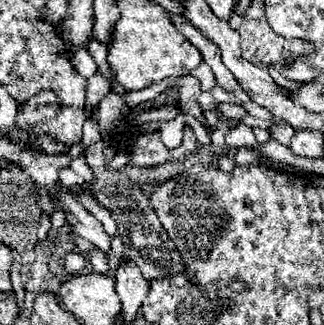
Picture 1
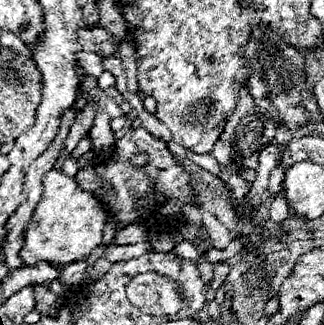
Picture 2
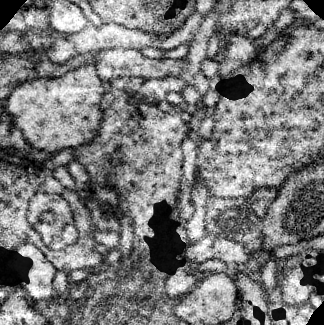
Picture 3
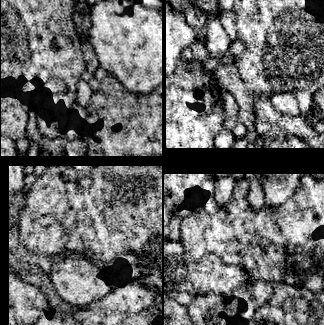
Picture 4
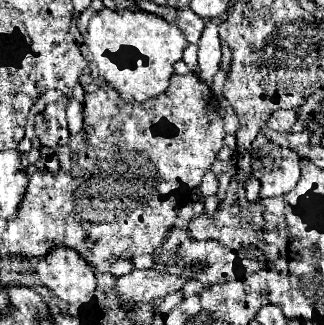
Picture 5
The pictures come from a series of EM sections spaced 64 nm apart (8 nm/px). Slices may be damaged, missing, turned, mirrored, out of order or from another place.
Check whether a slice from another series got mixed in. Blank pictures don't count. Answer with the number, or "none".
none

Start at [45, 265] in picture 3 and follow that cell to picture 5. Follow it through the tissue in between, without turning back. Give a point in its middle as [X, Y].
[9, 180]

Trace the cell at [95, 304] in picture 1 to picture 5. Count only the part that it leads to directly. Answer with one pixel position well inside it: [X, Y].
[71, 277]

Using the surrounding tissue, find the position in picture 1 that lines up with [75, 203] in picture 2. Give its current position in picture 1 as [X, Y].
[160, 67]

